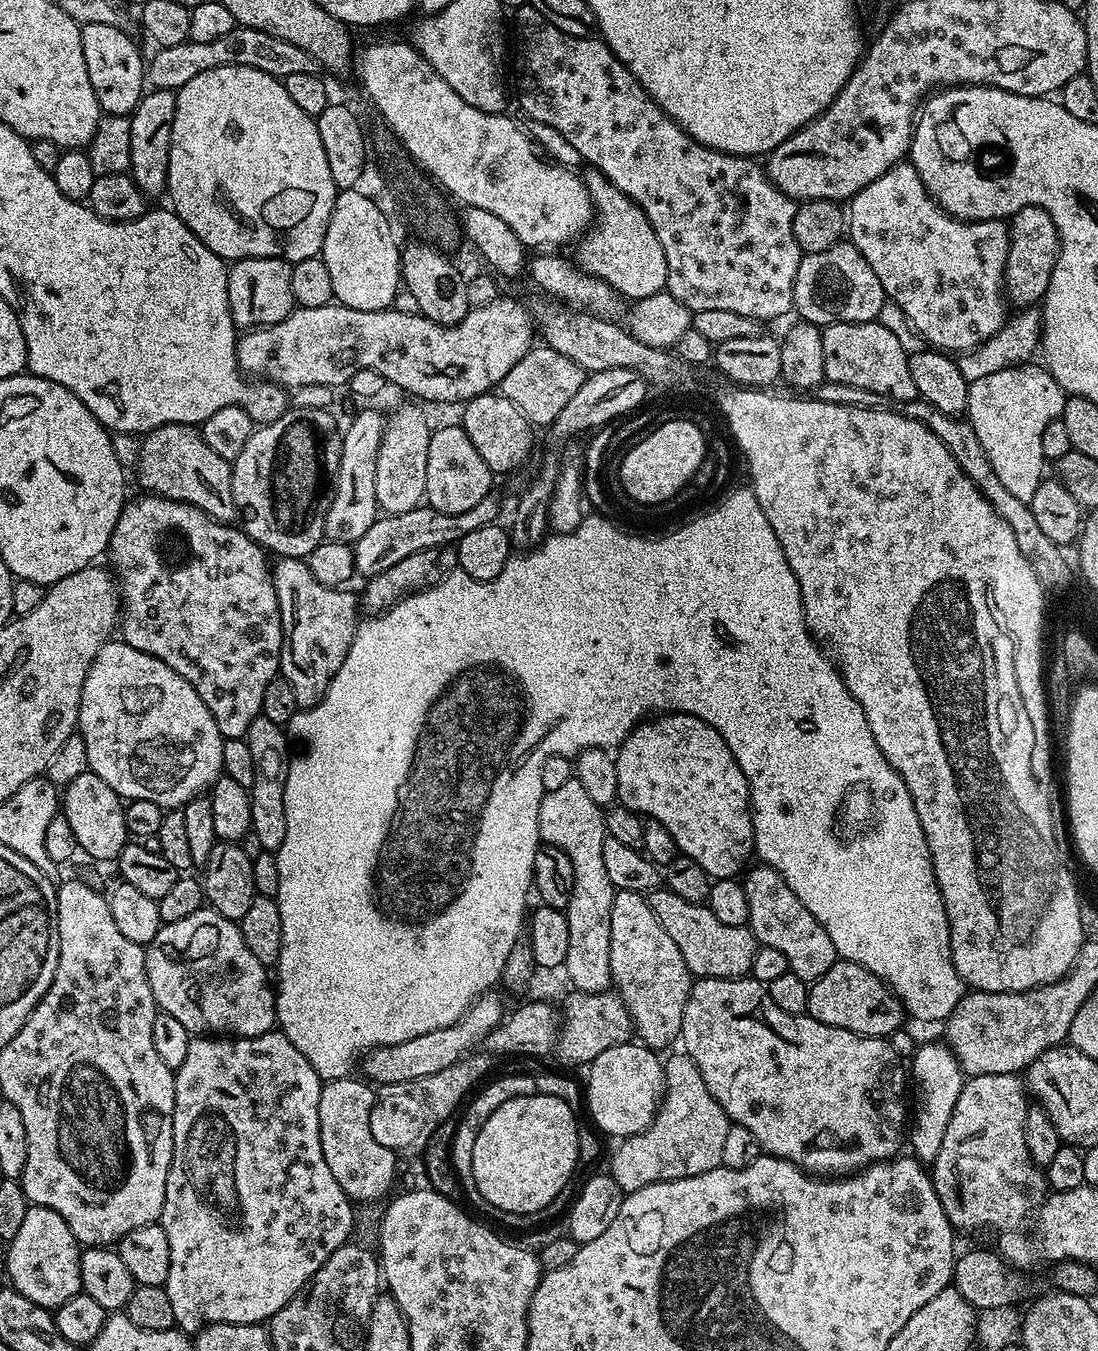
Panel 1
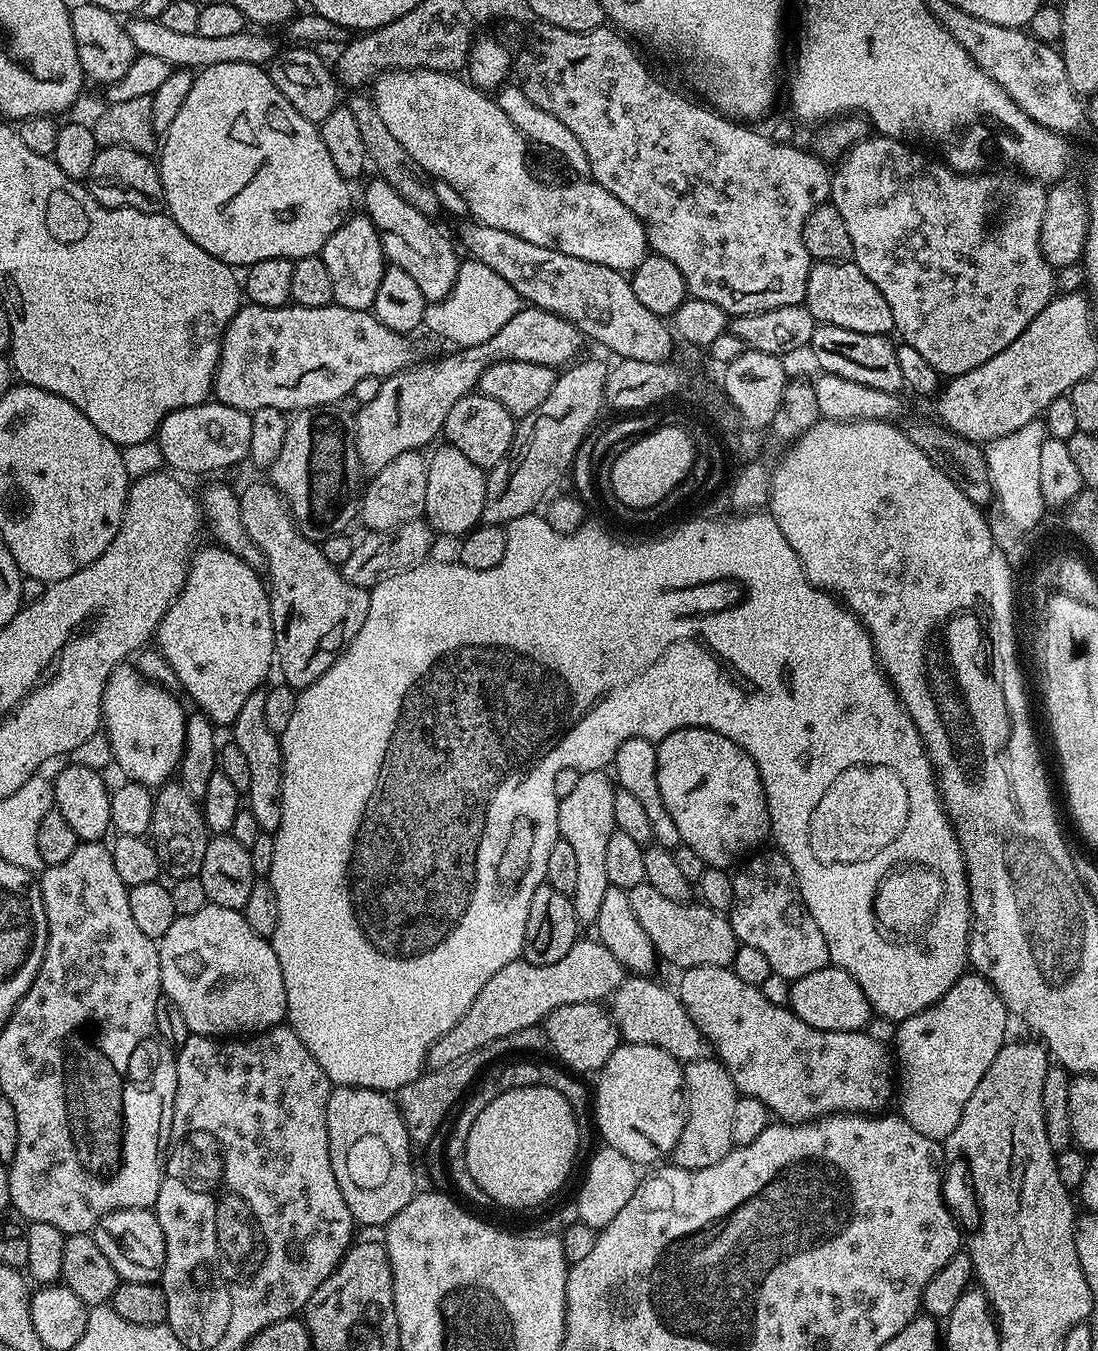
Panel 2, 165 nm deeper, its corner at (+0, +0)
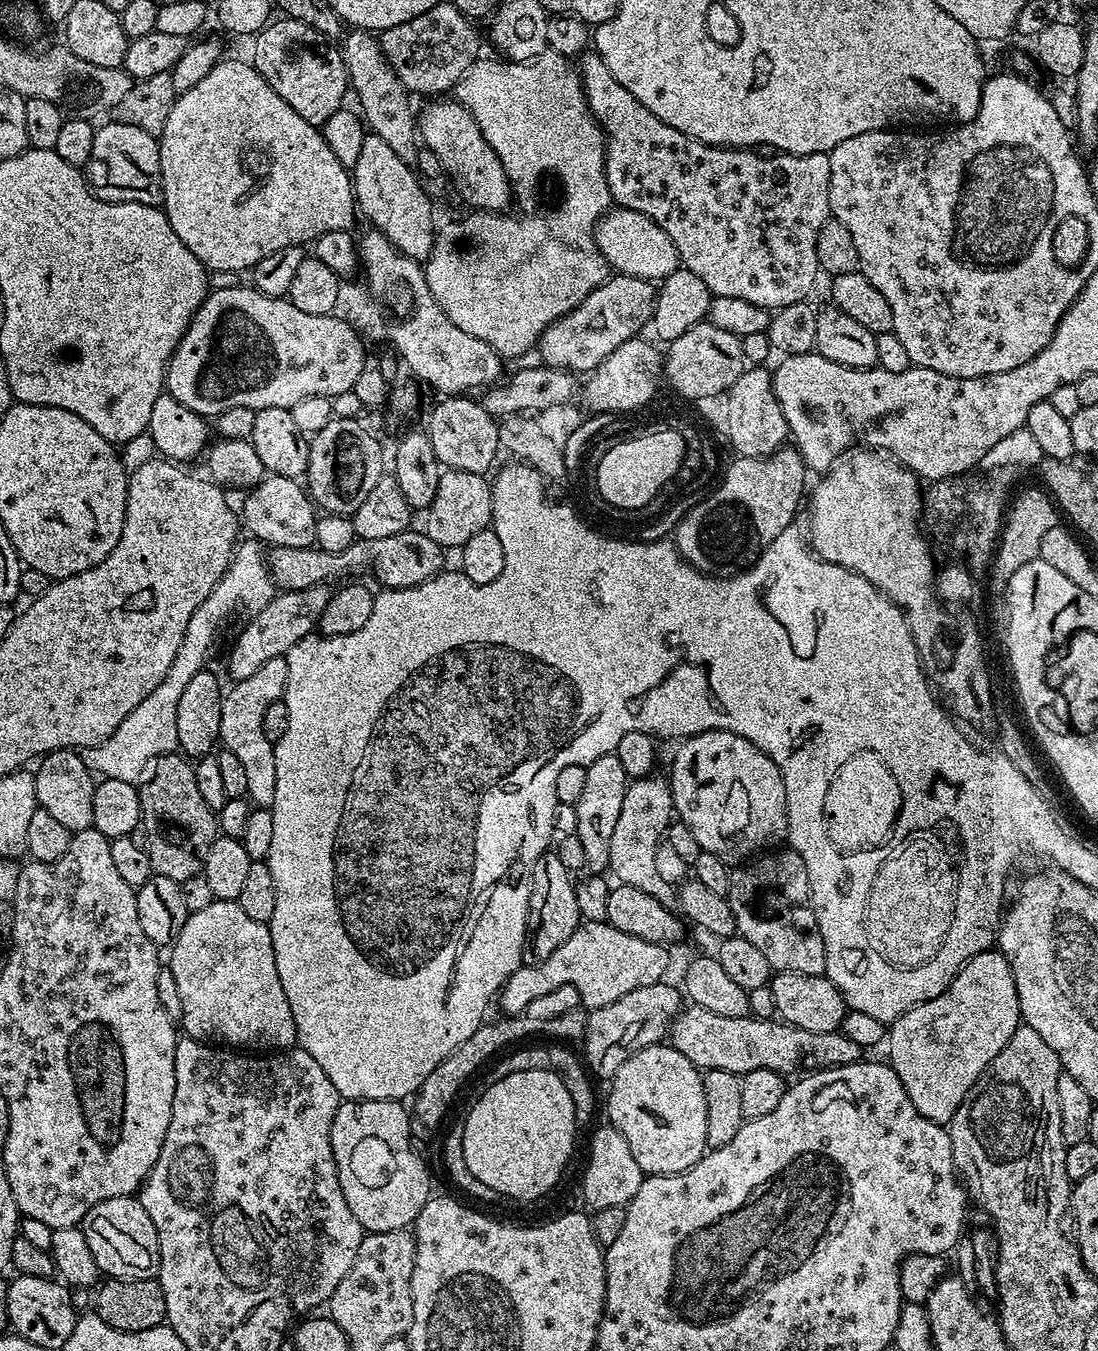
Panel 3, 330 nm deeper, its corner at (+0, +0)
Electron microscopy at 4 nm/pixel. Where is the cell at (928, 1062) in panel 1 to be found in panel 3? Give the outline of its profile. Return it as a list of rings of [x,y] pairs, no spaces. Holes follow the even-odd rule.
[[[989,950],[978,954],[974,958],[970,958],[970,962],[966,962],[966,966],[962,966],[962,970],[950,982],[950,986],[946,990],[942,990],[942,994],[938,994],[938,998],[930,998],[930,1002],[922,1002],[918,1006],[914,1006],[909,1012],[904,1012],[890,1025],[887,1029],[886,1047],[888,1046],[887,1063],[891,1064],[895,1073],[898,1074],[899,1081],[902,1082],[903,1089],[913,1102],[914,1108],[918,1110],[928,1121],[936,1124],[947,1125],[957,1112],[958,1106],[964,1101],[966,1094],[984,1072],[986,1066],[990,1066],[990,1062],[994,1062],[994,1058],[998,1058],[998,1050],[1002,1050],[1002,1046],[1006,1046],[1006,1042],[1010,1042],[1010,1034],[1014,1034],[1014,1030],[1020,1027],[1022,1021],[1020,1018],[1020,1007],[1018,1006],[1018,990],[1014,986],[1014,974],[1010,970],[1010,966],[1006,962],[1003,952],[999,950]]]

